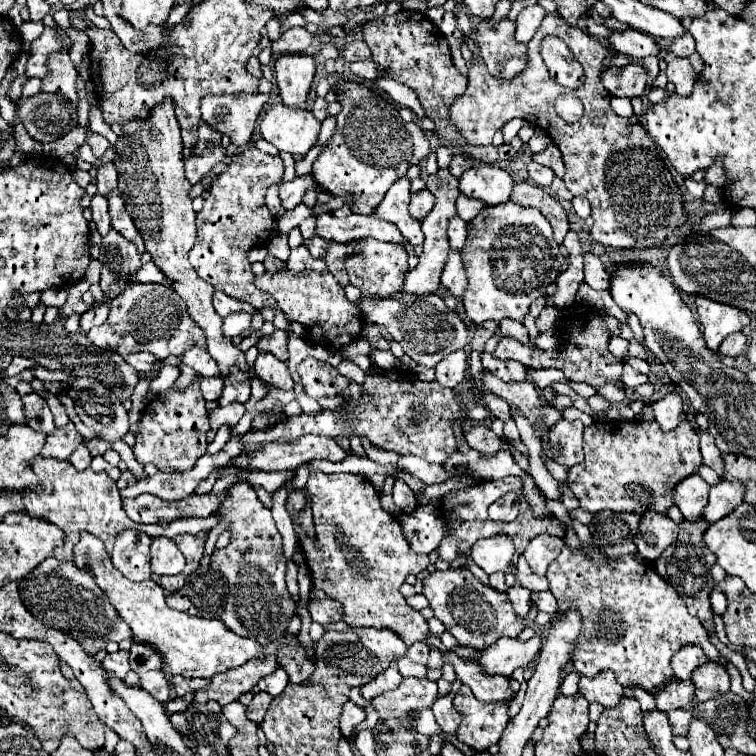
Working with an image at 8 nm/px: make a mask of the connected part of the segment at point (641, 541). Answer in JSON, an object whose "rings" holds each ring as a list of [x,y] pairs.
{"rings":[[[646,512],[640,520],[640,538],[636,542],[638,554],[654,562],[678,536],[678,524],[668,516]]]}

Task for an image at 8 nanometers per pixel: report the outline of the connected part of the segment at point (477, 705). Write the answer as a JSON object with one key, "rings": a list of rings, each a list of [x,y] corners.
{"rings":[[[466,684],[460,686],[454,698],[454,708],[462,714],[462,722],[456,732],[458,740],[480,752],[488,750],[492,744],[498,744],[502,730],[510,720],[510,704],[484,704],[474,698]]]}

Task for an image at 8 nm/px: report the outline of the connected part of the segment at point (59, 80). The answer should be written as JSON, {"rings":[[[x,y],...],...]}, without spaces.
{"rings":[[[52,54],[48,58],[48,68],[50,68],[48,76],[42,78],[42,90],[66,96],[66,100],[70,100],[74,108],[78,108],[80,106],[80,96],[76,90],[78,72],[68,54]]]}

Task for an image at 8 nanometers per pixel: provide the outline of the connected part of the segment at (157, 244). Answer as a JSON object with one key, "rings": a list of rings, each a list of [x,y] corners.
{"rings":[[[162,102],[154,108],[150,116],[150,128],[146,122],[130,122],[122,126],[122,136],[114,146],[116,158],[114,166],[118,168],[118,190],[126,202],[126,210],[130,212],[134,226],[138,228],[146,252],[150,252],[152,262],[166,272],[172,282],[173,290],[186,302],[190,316],[196,324],[206,332],[208,352],[218,362],[220,376],[226,378],[232,366],[238,366],[246,372],[246,376],[256,378],[254,370],[246,362],[246,354],[222,334],[222,318],[216,314],[212,306],[214,288],[202,282],[194,268],[188,262],[188,252],[196,244],[198,228],[196,228],[196,212],[192,208],[192,200],[188,196],[192,184],[184,176],[184,160],[182,160],[182,138],[180,128],[174,116],[174,104]]]}

